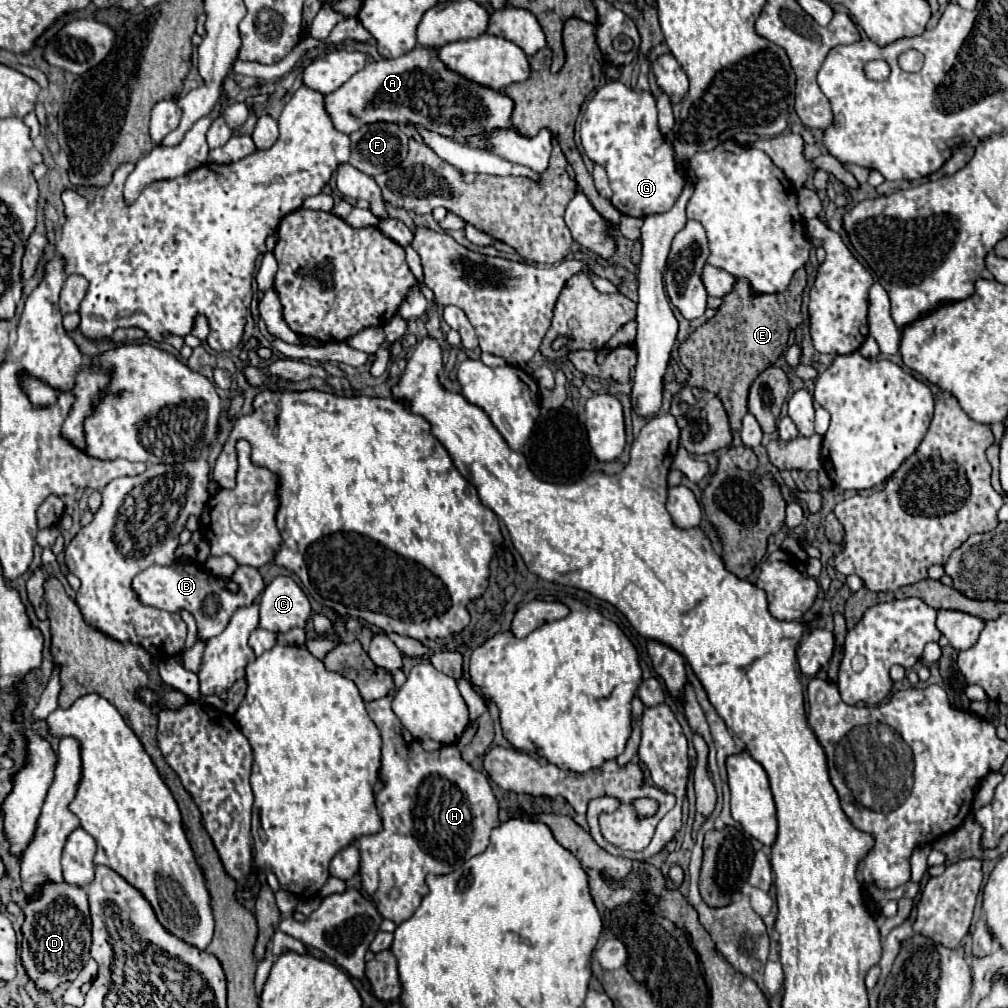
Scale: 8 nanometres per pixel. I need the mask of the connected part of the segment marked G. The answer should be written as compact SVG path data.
M619 80L607 82L587 104L581 120L581 144L593 164L605 168L613 198L611 204L627 216L667 212L683 190L683 176L675 170L671 144L657 128L657 108L651 92L637 92Z

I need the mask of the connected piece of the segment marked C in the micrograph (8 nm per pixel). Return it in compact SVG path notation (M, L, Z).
M277 576L261 594L261 622L259 626L271 632L287 632L291 628L303 628L311 604L305 592L289 576Z

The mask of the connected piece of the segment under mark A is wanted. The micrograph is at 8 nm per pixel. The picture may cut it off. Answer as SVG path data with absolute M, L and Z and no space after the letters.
M423 46L395 60L369 62L341 88L327 94L323 102L333 126L343 134L351 134L363 124L373 122L409 122L423 124L459 142L487 128L511 128L509 118L513 112L511 98L475 82L467 82L443 66L435 54Z

